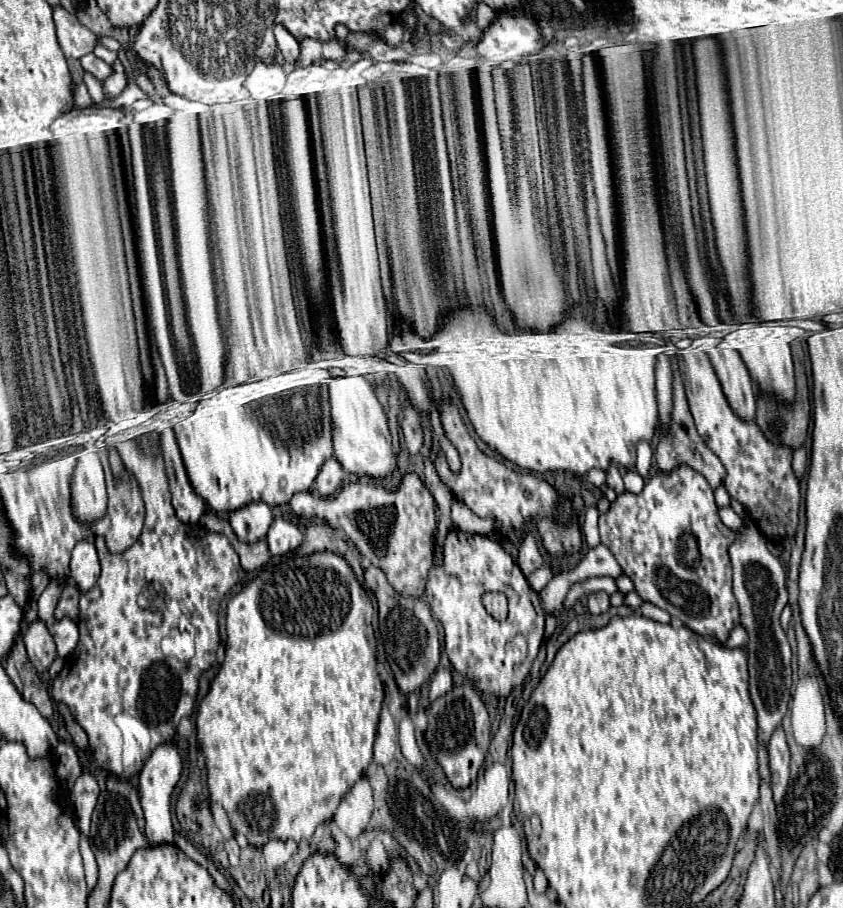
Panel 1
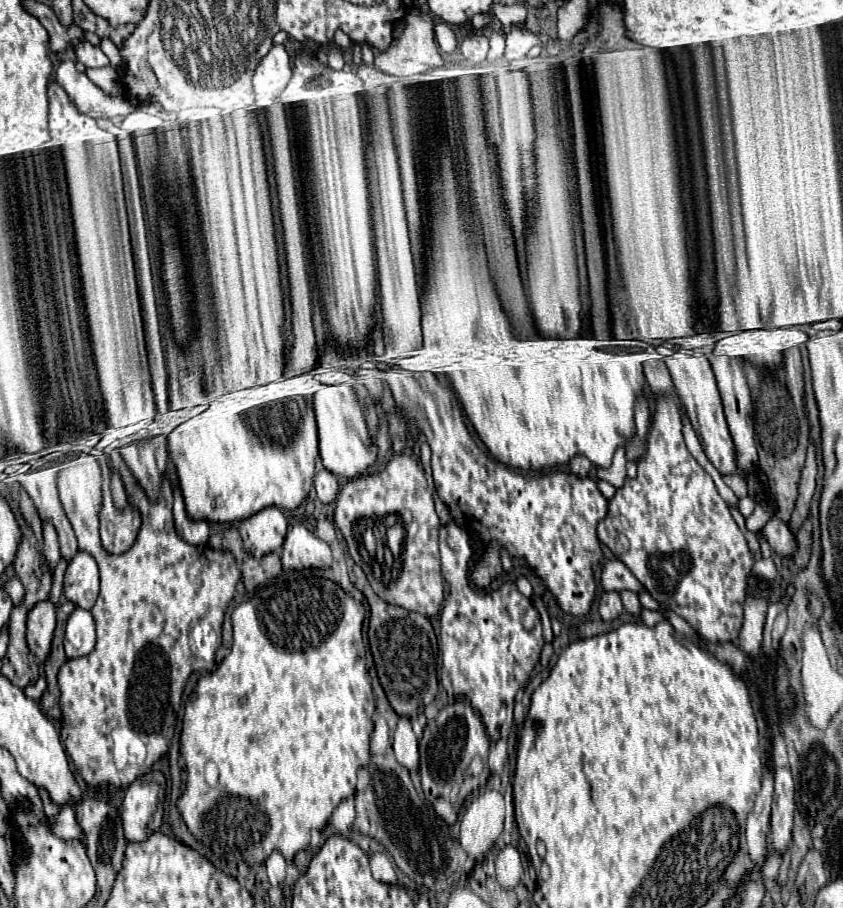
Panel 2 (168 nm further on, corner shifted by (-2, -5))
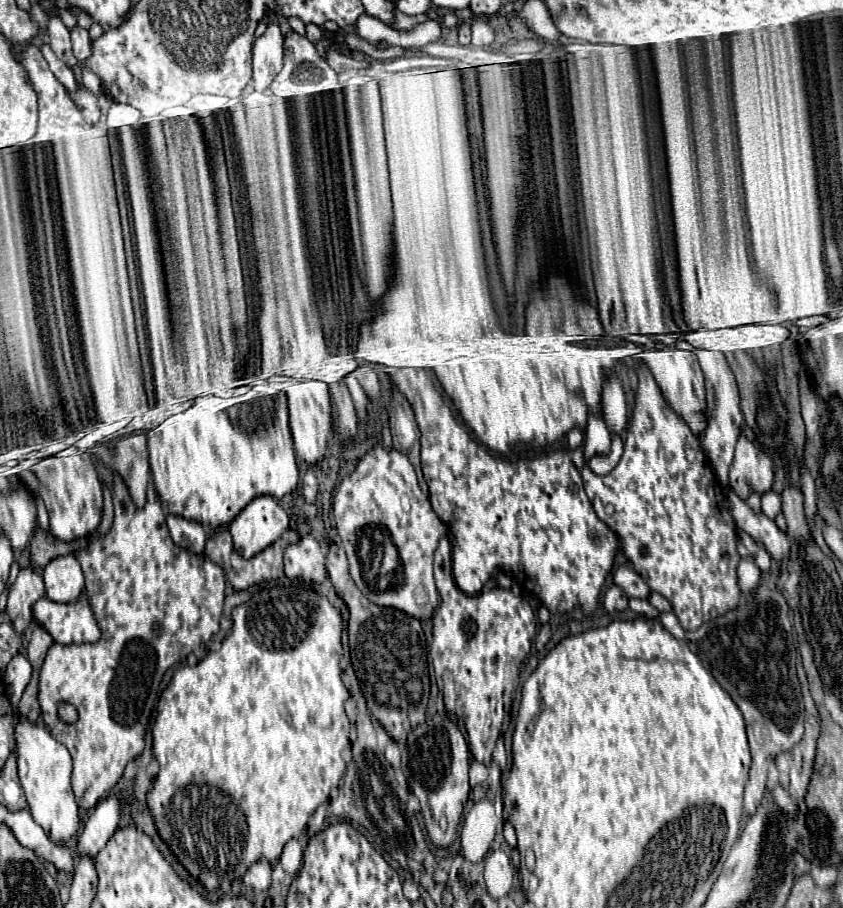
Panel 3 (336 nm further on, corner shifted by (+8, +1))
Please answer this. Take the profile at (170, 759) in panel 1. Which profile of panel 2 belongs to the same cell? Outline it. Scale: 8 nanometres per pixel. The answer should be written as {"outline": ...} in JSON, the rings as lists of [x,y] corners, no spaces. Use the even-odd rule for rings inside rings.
{"outline":[[[153,771],[149,777],[137,779],[125,793],[121,819],[127,841],[145,841],[151,833],[153,813],[159,801],[159,783],[149,779],[165,779],[161,771]]]}

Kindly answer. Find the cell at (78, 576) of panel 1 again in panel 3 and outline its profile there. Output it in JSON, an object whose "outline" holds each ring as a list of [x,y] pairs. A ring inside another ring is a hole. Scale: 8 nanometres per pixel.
{"outline":[[[65,555],[49,561],[43,567],[45,597],[55,603],[73,603],[85,587],[85,577],[75,555]]]}

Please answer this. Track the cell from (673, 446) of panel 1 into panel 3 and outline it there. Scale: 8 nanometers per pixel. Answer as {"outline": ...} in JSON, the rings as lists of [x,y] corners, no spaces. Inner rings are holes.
{"outline":[[[741,431],[739,455],[735,455],[729,479],[733,491],[741,499],[747,499],[751,493],[769,493],[775,479],[775,459],[773,455],[755,447]]]}

